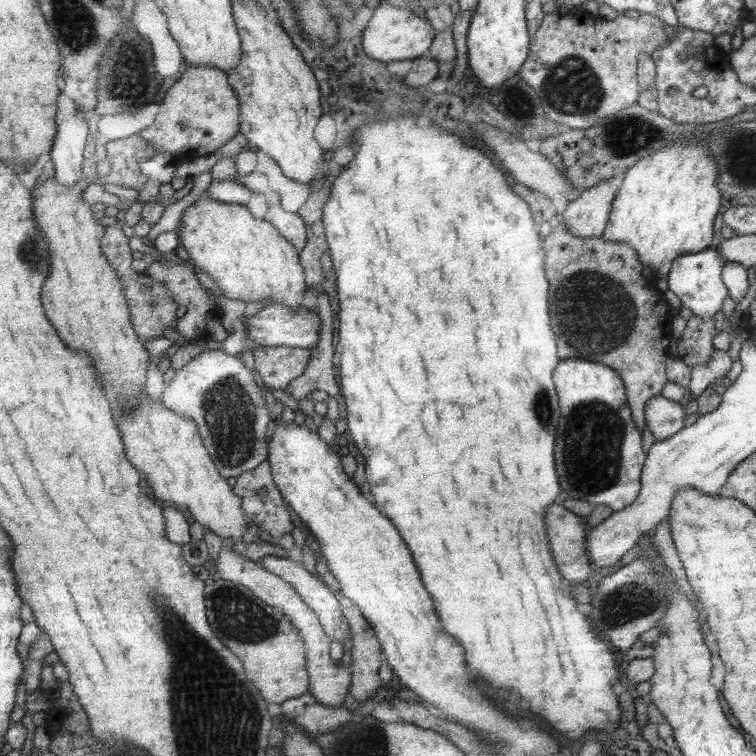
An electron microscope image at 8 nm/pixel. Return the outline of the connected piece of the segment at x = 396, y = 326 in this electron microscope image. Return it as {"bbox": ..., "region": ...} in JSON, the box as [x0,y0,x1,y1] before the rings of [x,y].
{"bbox":[321,112,619,741],"region":[[[405,112],[354,130],[352,140],[357,145],[357,152],[345,169],[331,180],[331,193],[323,204],[321,222],[331,252],[339,304],[338,370],[340,393],[345,401],[346,429],[355,445],[355,452],[359,451],[363,457],[367,492],[377,506],[383,508],[383,514],[388,519],[393,518],[393,524],[397,522],[395,527],[401,530],[400,537],[404,539],[419,568],[420,579],[432,597],[443,629],[464,647],[469,673],[493,688],[505,686],[517,690],[517,694],[529,702],[533,714],[541,716],[565,738],[580,741],[581,736],[589,730],[610,730],[619,726],[619,706],[615,694],[611,692],[611,682],[617,678],[617,670],[613,666],[613,654],[607,652],[607,644],[599,640],[601,636],[593,631],[586,616],[577,612],[576,599],[570,592],[571,584],[559,574],[548,546],[547,530],[543,530],[546,528],[543,512],[548,510],[559,494],[553,466],[553,440],[559,406],[551,382],[551,372],[559,358],[555,352],[555,336],[549,328],[549,284],[545,279],[545,254],[541,250],[538,232],[533,230],[535,223],[528,204],[507,185],[503,174],[491,164],[491,160],[477,148],[469,146],[469,142],[441,127],[417,126],[416,117]]]}

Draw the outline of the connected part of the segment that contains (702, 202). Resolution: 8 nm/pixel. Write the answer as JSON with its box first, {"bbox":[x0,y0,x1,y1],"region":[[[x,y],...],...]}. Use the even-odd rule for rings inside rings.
{"bbox":[601,142,721,280],"region":[[[675,142],[675,146],[663,148],[653,154],[639,158],[626,169],[621,187],[616,190],[612,201],[612,211],[608,216],[601,238],[620,242],[636,250],[640,263],[651,270],[654,280],[667,278],[672,260],[683,254],[693,254],[709,247],[713,234],[713,220],[721,208],[721,194],[717,189],[717,164],[707,154],[703,144]]]}

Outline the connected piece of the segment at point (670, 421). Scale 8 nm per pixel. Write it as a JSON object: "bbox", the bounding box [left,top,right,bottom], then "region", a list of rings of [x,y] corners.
{"bbox":[644,394,685,442],"region":[[[660,394],[649,398],[644,406],[644,421],[657,442],[681,430],[685,426],[685,417],[681,402],[666,399]]]}

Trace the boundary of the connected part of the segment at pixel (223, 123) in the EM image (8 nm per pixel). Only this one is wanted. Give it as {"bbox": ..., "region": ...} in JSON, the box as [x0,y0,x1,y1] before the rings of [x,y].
{"bbox":[138,66,239,164],"region":[[[185,66],[179,78],[175,82],[167,84],[158,105],[159,111],[155,115],[153,124],[138,133],[139,139],[155,146],[157,154],[161,154],[161,152],[171,154],[173,162],[177,164],[212,154],[239,131],[238,101],[227,83],[226,74],[217,67]]]}

